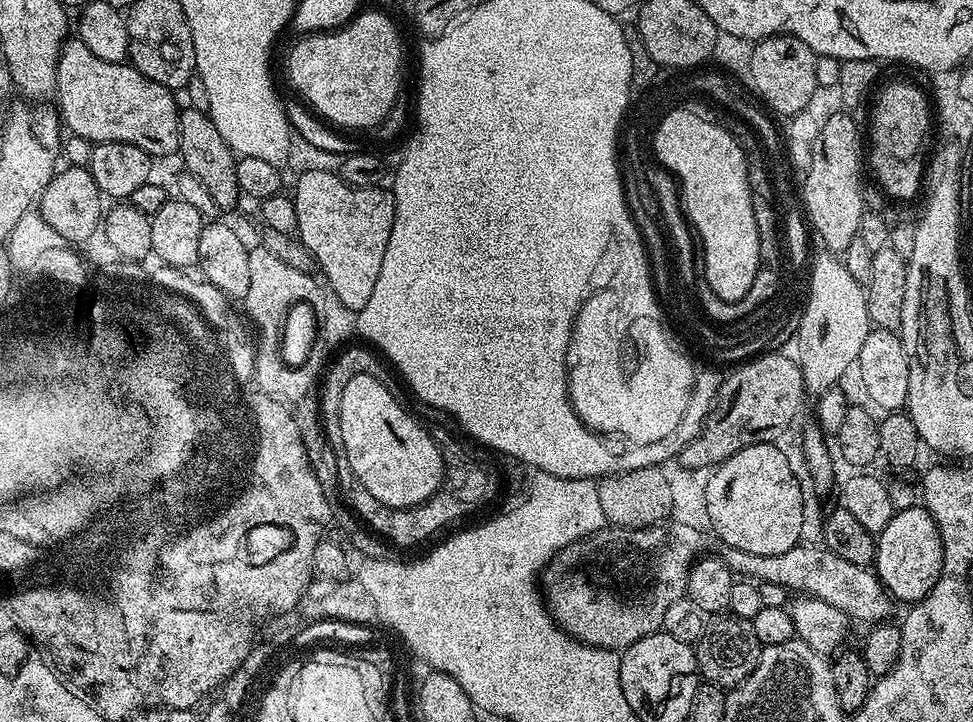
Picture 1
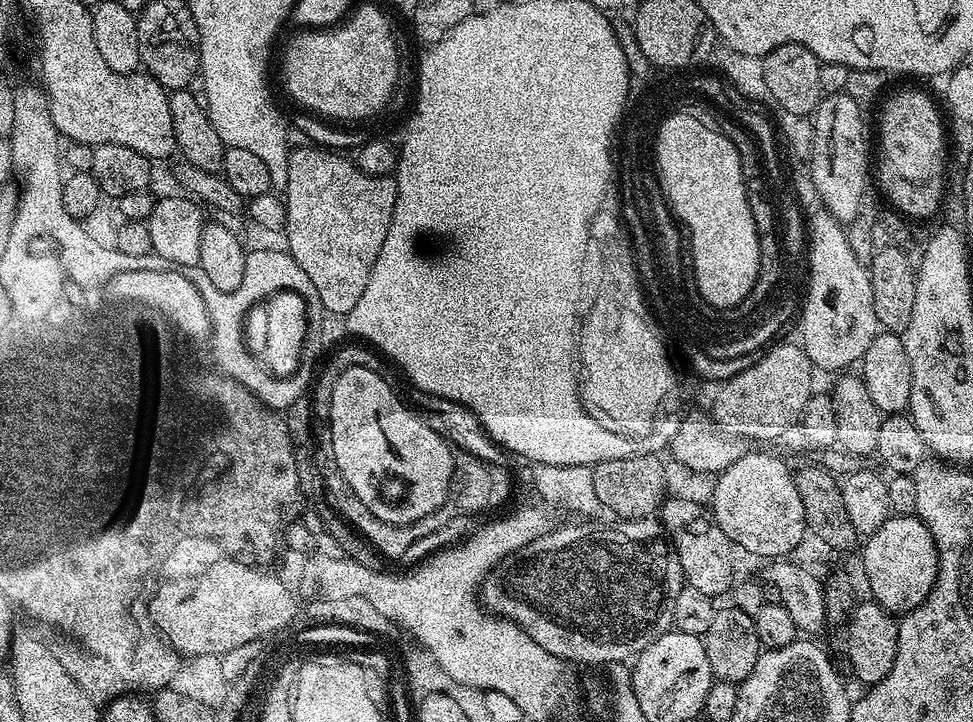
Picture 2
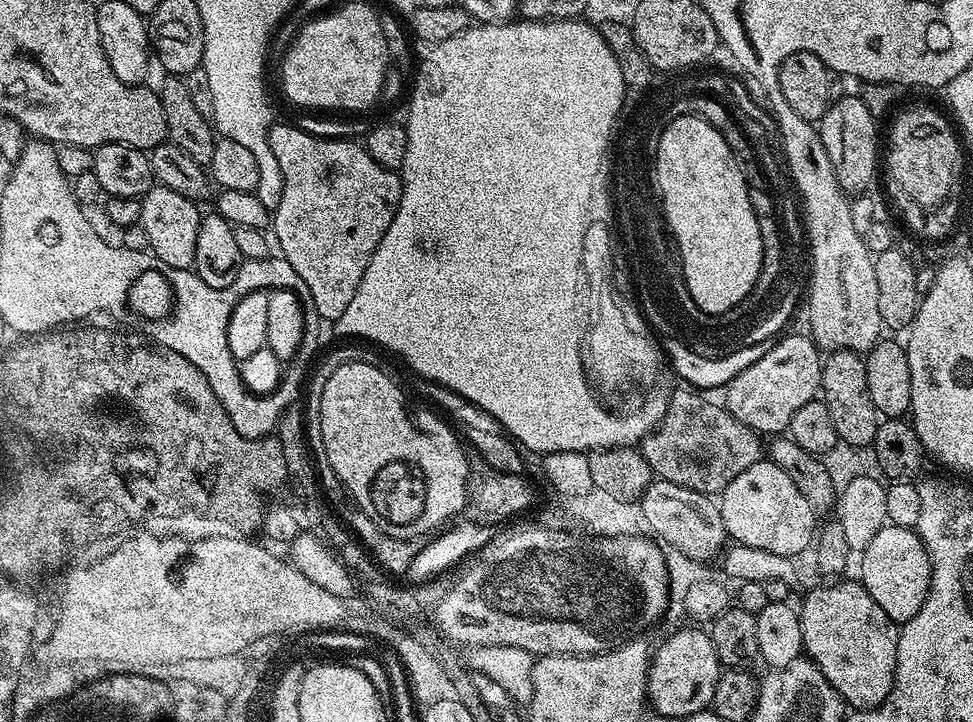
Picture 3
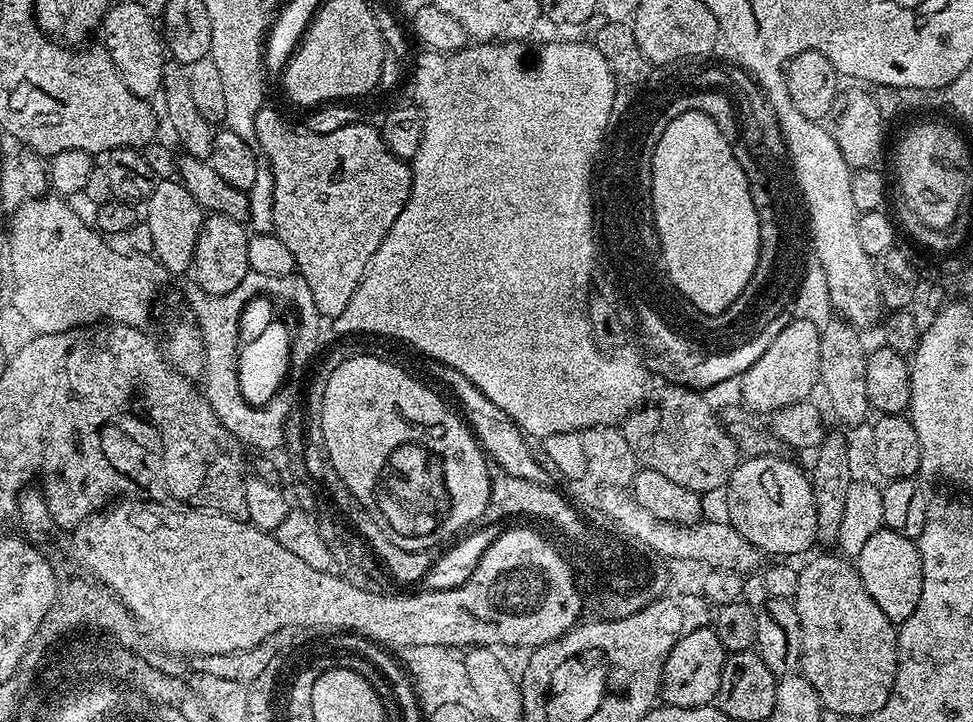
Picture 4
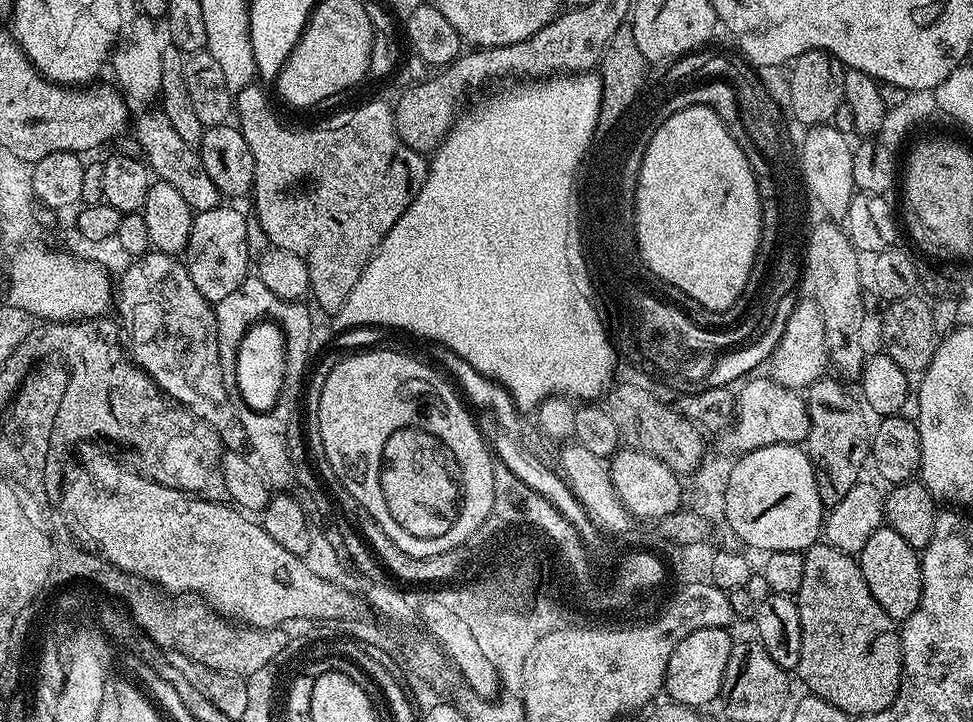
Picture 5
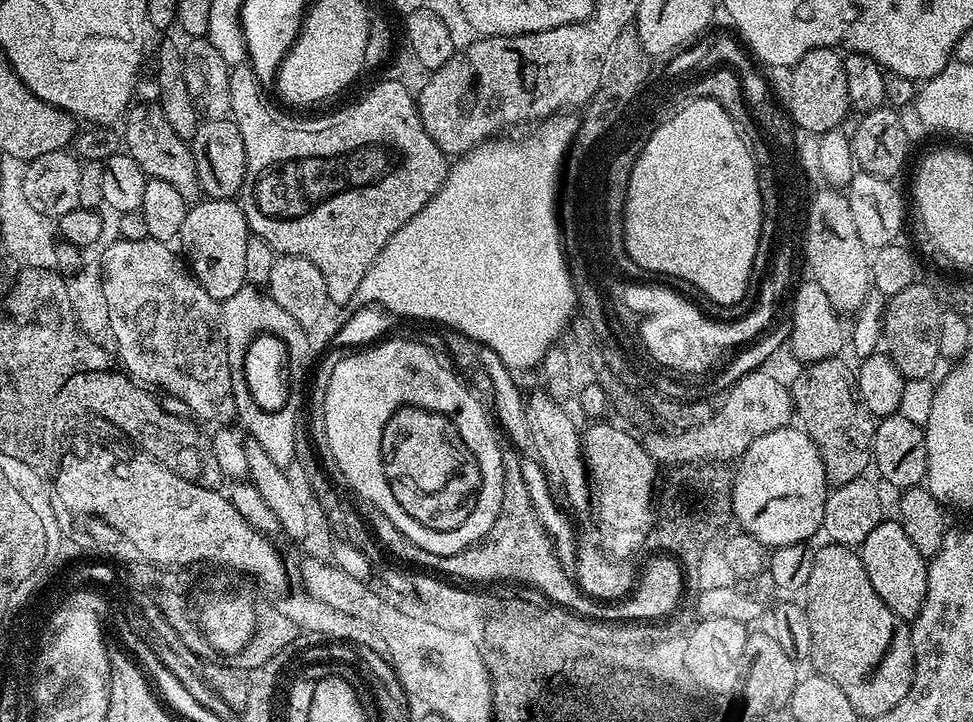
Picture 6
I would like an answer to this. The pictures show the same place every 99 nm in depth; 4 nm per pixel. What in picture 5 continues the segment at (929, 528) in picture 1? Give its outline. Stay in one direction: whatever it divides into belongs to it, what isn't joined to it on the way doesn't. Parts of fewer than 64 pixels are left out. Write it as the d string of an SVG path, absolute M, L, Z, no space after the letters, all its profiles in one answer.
M882 526L874 534L870 534L870 542L862 546L858 554L858 563L862 570L862 578L866 578L866 586L870 586L870 594L890 614L890 618L902 622L918 606L922 598L922 570L920 569L920 556L917 549L908 545L902 534L893 528Z

